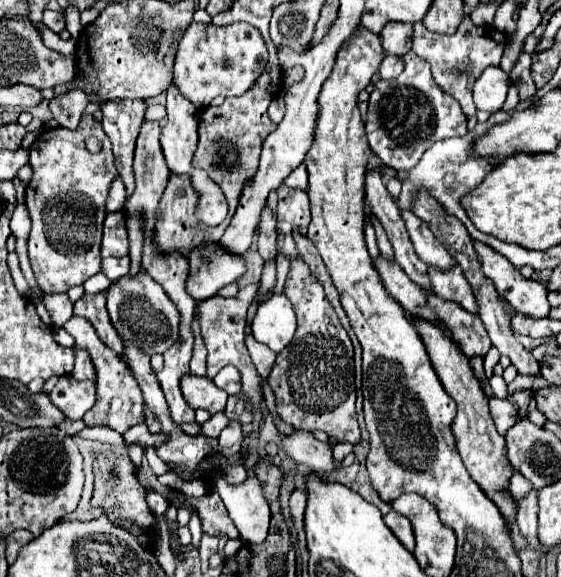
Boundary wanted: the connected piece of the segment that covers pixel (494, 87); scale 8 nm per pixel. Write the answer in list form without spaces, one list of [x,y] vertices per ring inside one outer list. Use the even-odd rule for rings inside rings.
[[[487,67],[473,83],[475,107],[487,113],[495,113],[503,107],[511,81],[499,67]]]

